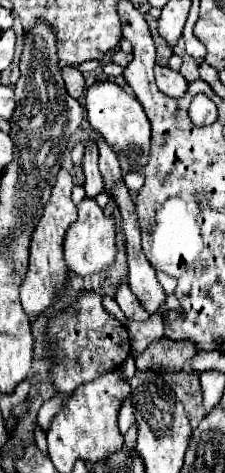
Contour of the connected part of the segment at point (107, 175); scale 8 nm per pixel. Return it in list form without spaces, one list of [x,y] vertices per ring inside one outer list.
[[[96,134],[94,140],[100,150],[100,172],[104,176],[104,186],[106,186],[106,192],[110,192],[110,186],[120,182],[120,178],[122,178],[120,164],[118,164],[118,158],[114,156],[114,150],[106,144],[106,140],[100,134]]]

